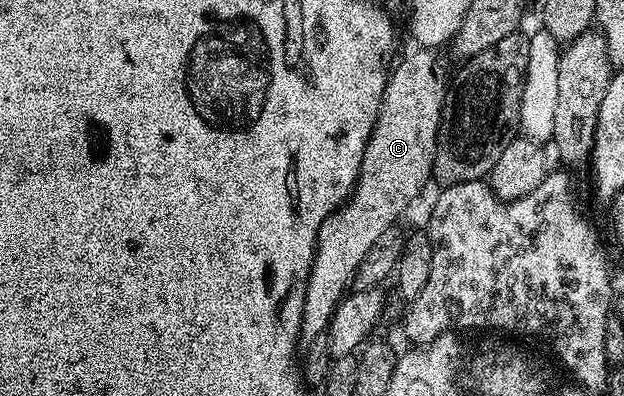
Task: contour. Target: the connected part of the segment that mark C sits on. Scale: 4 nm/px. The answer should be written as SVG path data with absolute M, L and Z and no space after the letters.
M413 48L413 51L411 51L401 63L398 61L396 65L392 67L389 83L385 85L383 100L381 101L381 107L377 113L377 119L375 120L375 128L371 132L371 136L367 140L367 148L363 152L363 164L361 165L359 176L357 177L357 186L353 189L353 194L344 206L338 206L333 213L326 216L317 233L317 247L315 248L315 256L313 257L311 272L309 273L309 279L307 280L307 292L305 293L305 299L303 300L303 320L301 321L302 339L312 340L319 338L328 331L329 321L333 319L335 308L340 304L342 298L345 297L347 291L350 289L353 281L353 274L359 268L359 264L363 263L363 258L366 256L367 252L371 251L371 246L375 244L375 240L377 240L383 232L386 232L387 229L392 226L397 226L399 222L397 217L399 217L400 214L420 196L421 189L423 189L425 185L430 185L431 175L433 173L433 157L437 151L437 133L441 130L441 111L445 108L445 99L447 97L447 78L445 82L445 70L441 67L440 60L433 54L436 53L429 48Z

